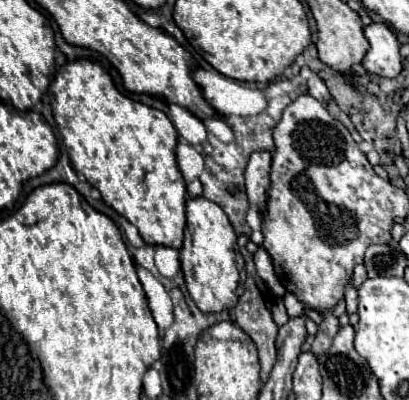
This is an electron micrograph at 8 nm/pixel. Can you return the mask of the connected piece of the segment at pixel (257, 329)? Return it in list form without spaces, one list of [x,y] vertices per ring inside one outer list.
[[[246,234],[238,236],[238,248],[240,248],[240,252],[242,252],[244,260],[246,260],[246,290],[244,290],[244,294],[238,298],[238,304],[234,306],[234,318],[236,318],[236,324],[254,340],[254,344],[256,344],[256,348],[258,348],[258,356],[260,356],[260,366],[262,366],[260,378],[262,378],[262,382],[266,382],[268,376],[270,376],[270,370],[272,370],[272,366],[274,366],[274,362],[276,362],[276,346],[274,346],[274,340],[276,340],[276,334],[278,334],[278,326],[274,324],[272,312],[270,312],[268,306],[266,306],[266,298],[268,298],[268,294],[270,294],[270,292],[268,292],[268,286],[266,286],[266,282],[264,282],[264,280],[258,276],[258,272],[256,272],[254,256],[246,250],[248,240],[250,240],[250,236],[246,236]]]

